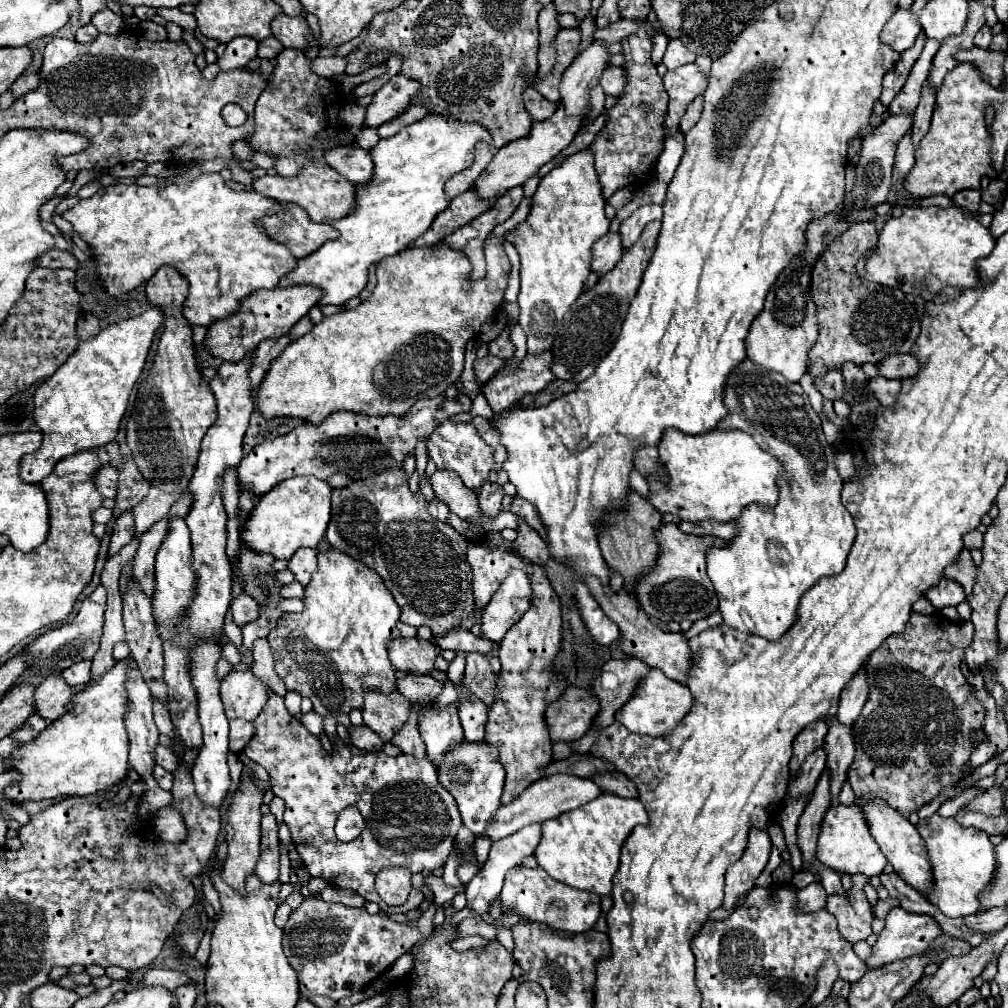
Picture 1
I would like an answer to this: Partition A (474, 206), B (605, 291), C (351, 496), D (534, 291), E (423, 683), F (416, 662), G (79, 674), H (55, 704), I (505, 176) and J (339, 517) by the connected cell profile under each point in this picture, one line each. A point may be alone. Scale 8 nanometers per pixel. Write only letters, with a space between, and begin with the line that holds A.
A
B
C J
D
E
F
G
H
I

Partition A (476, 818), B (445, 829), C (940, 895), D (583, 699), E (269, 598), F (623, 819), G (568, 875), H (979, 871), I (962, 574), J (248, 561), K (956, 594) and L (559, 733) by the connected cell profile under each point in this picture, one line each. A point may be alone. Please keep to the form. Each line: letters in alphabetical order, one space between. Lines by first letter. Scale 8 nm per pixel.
A
B
C H
D L
E J
F G
I
K

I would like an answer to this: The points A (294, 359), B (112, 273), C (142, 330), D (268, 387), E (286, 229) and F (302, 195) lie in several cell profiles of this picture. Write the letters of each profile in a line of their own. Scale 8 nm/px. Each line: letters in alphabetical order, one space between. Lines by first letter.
A D
B
C
E
F

